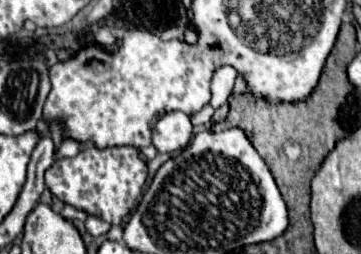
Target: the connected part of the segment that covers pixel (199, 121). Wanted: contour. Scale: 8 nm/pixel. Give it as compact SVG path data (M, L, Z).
M207 104L203 110L199 110L197 114L191 116L191 122L193 122L193 126L207 126L211 122L211 116L213 116L213 108L211 108L211 104Z

